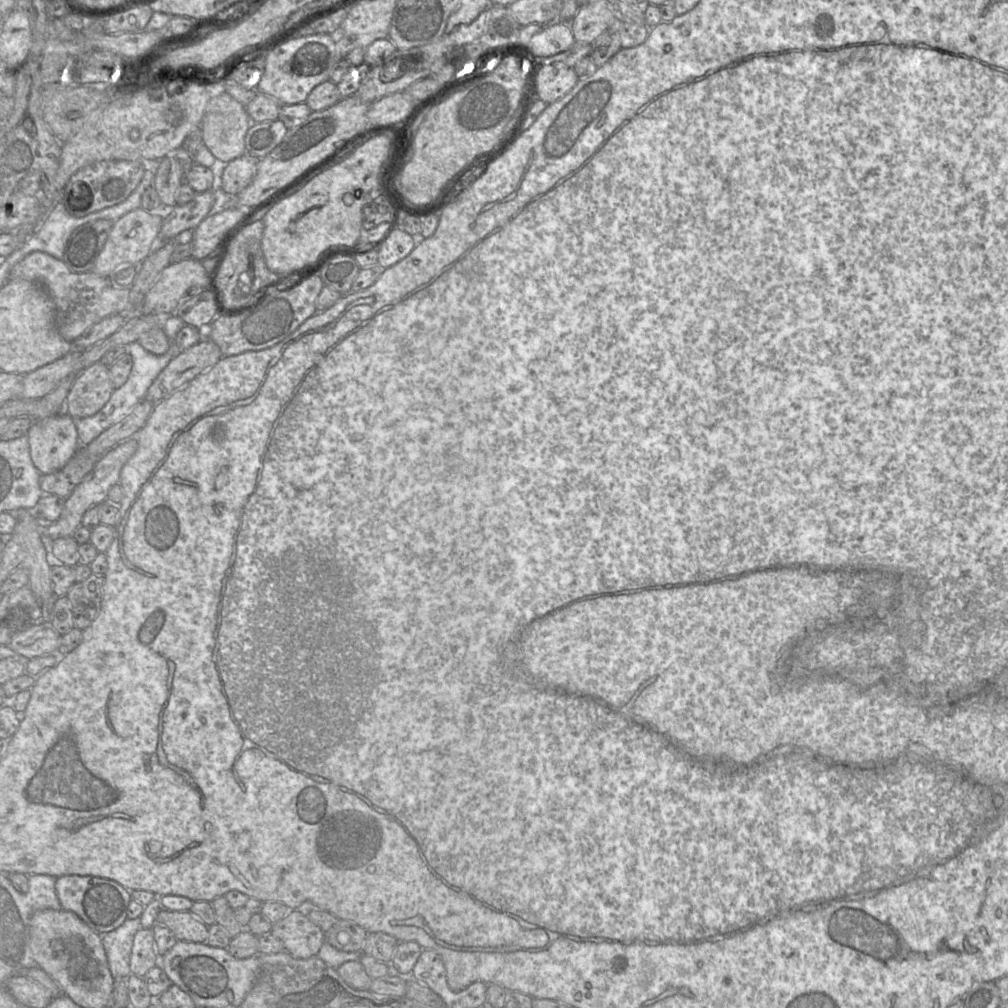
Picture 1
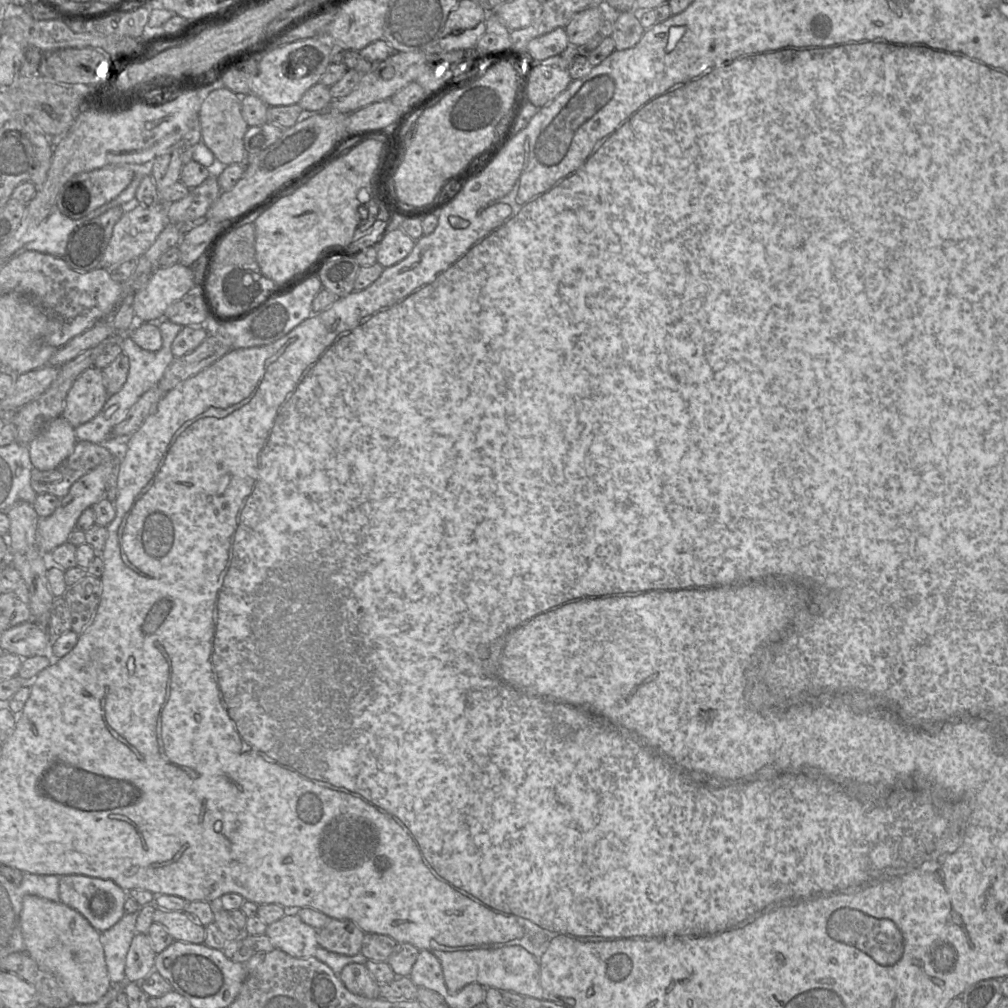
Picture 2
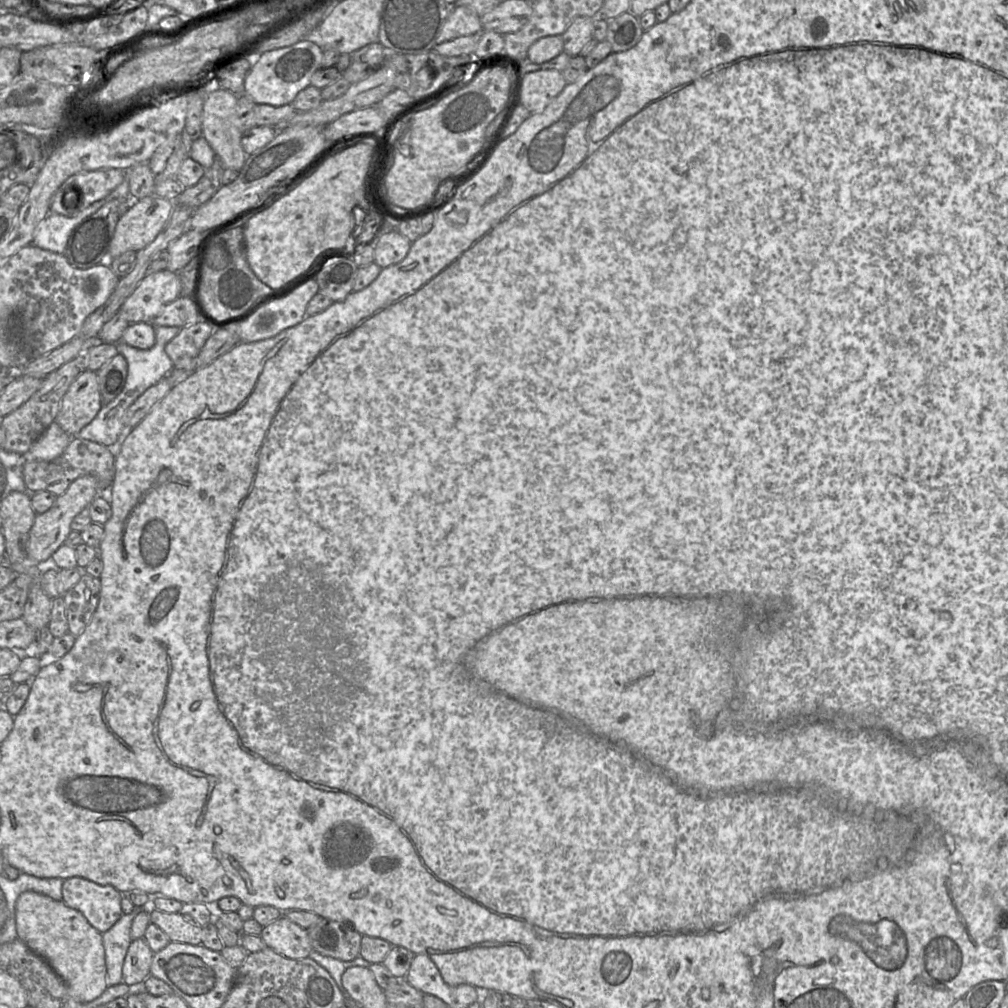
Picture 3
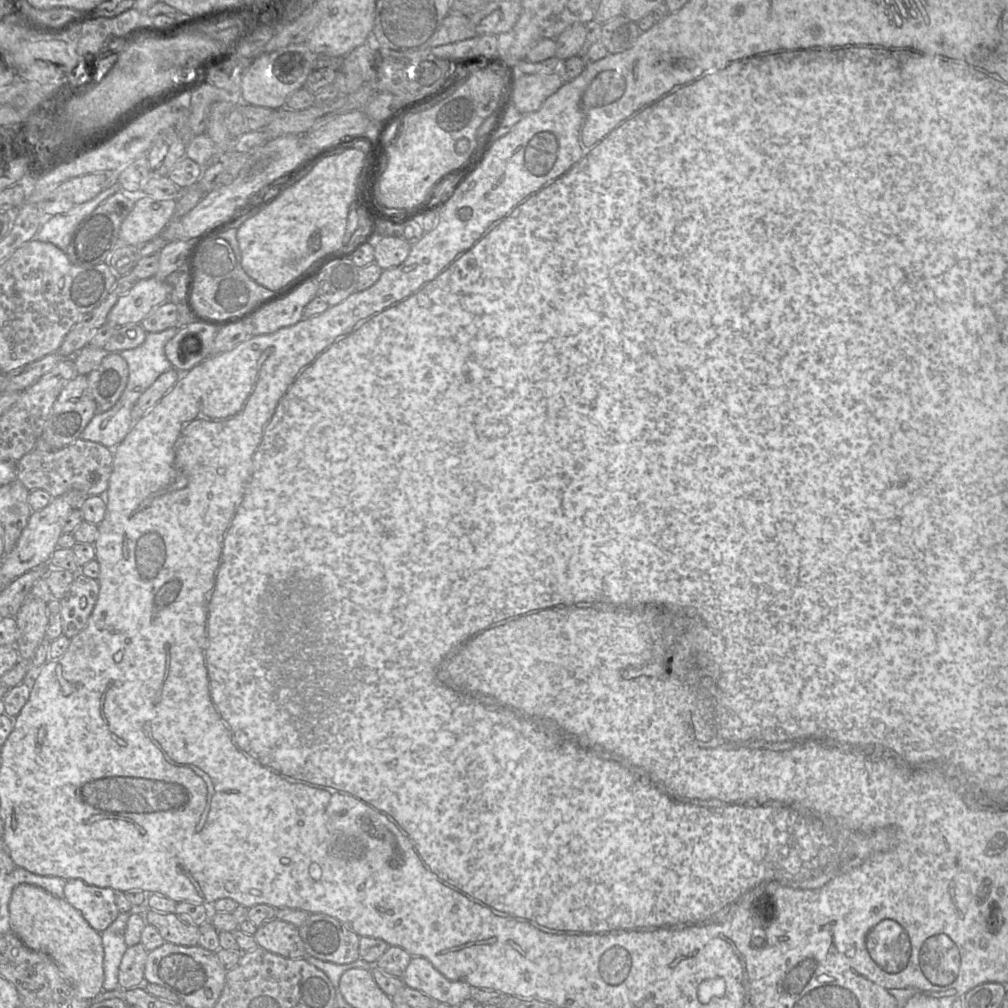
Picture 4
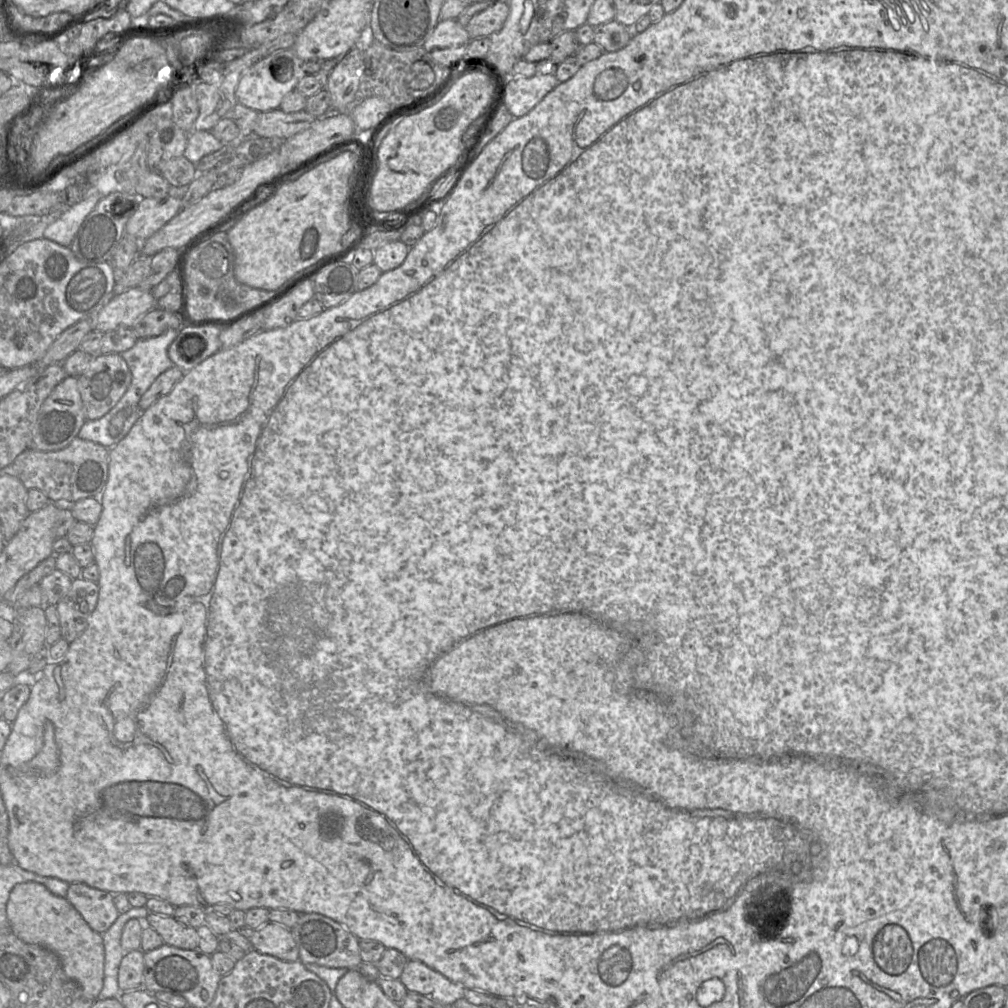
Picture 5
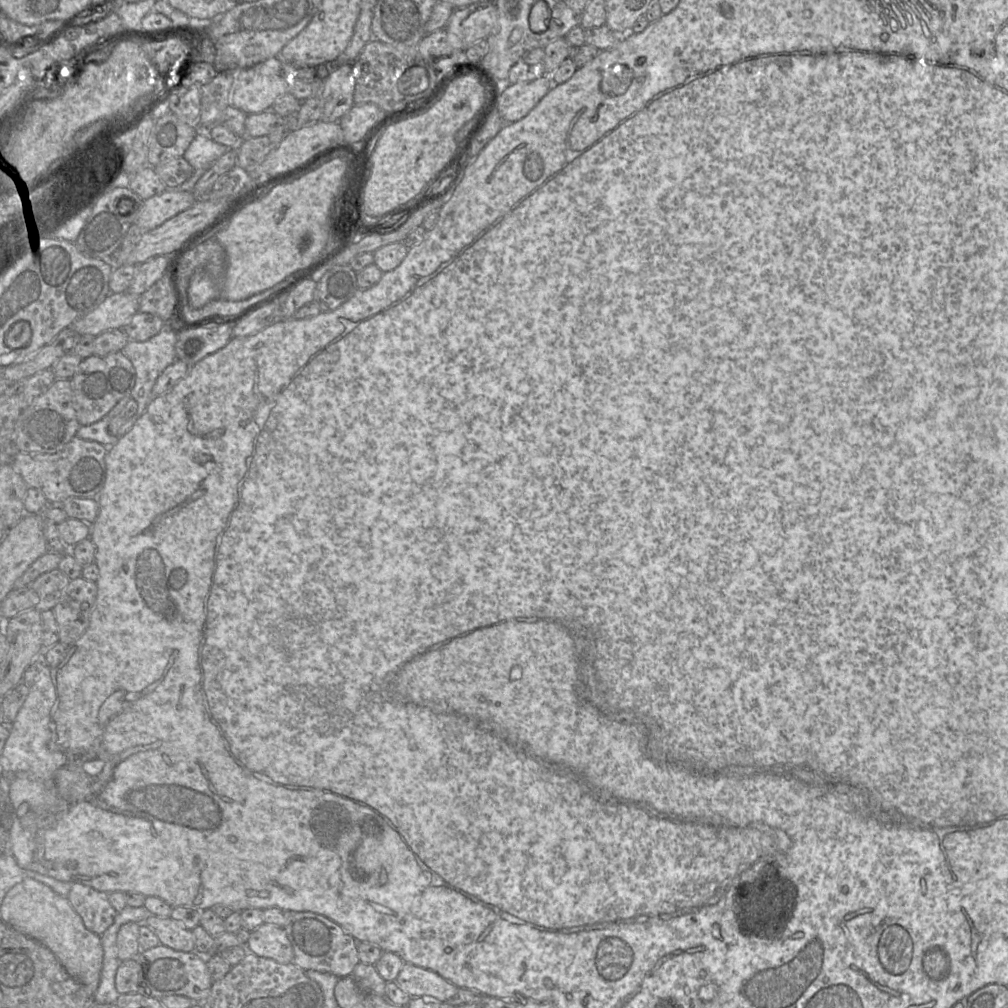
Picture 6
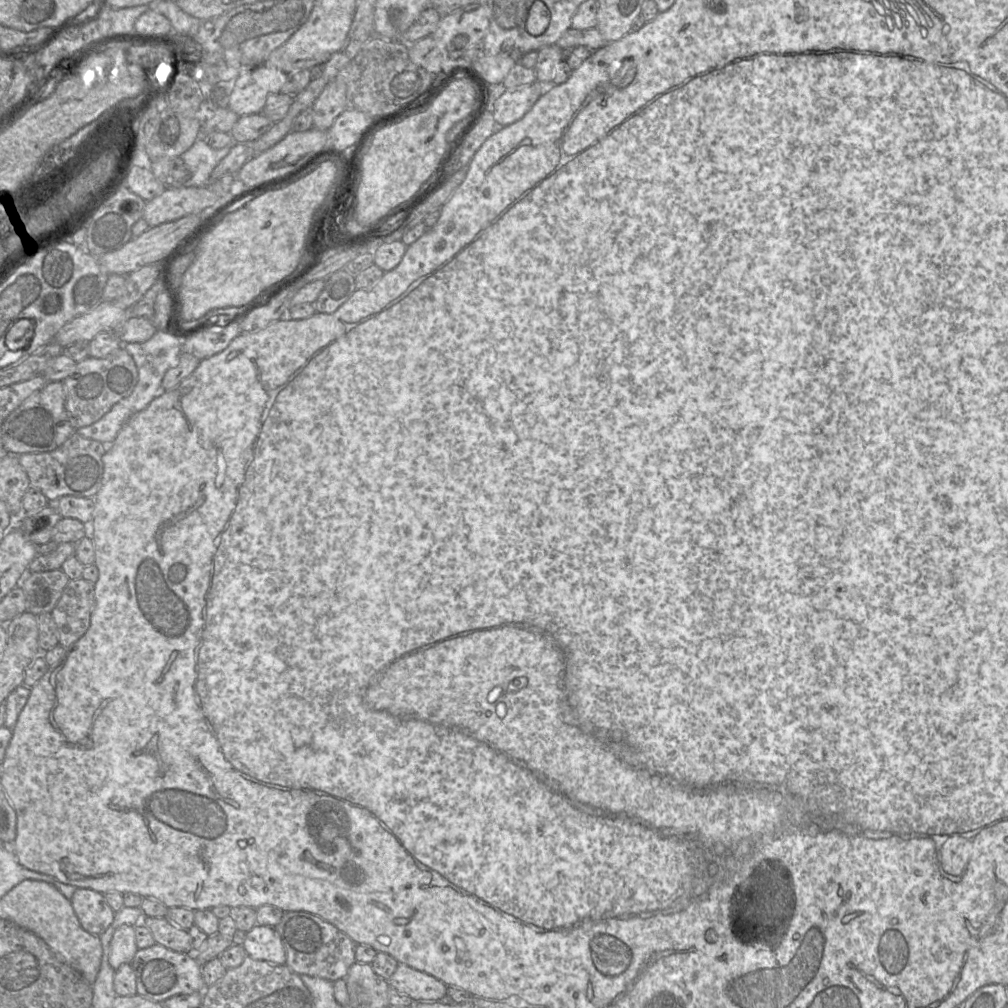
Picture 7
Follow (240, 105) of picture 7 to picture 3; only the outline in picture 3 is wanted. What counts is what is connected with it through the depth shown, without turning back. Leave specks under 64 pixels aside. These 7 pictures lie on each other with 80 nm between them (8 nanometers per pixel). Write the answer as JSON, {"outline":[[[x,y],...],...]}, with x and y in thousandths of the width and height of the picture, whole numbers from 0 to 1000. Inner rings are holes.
{"outline":[[[303,38],[291,45],[265,51],[250,59],[250,66],[242,79],[242,92],[254,103],[281,105],[308,85],[310,74],[318,68],[321,49],[313,38]]]}

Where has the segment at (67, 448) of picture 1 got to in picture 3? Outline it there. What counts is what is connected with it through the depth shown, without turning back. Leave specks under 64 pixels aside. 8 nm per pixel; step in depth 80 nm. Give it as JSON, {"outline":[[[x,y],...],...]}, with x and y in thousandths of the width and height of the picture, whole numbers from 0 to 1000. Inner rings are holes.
{"outline":[[[54,418],[31,442],[28,453],[52,457],[63,448],[71,435]]]}

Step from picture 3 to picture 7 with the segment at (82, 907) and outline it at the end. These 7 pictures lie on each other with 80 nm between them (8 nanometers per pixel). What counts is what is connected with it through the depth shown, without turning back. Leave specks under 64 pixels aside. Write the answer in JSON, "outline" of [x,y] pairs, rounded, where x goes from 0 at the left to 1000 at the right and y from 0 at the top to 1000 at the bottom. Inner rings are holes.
{"outline":[[[76,881],[69,894],[81,921],[91,928],[100,929],[113,914],[115,905],[101,886]]]}

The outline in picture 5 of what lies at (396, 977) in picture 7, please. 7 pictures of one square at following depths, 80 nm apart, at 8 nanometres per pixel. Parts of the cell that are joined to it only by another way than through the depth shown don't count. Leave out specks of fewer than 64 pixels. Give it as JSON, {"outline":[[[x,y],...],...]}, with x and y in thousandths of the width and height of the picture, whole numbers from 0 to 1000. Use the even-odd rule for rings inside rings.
{"outline":[[[405,952],[396,971],[405,983],[424,988],[440,998],[447,998],[451,993],[459,990],[461,985],[460,978],[446,973],[437,964],[427,960],[425,957],[416,952]]]}

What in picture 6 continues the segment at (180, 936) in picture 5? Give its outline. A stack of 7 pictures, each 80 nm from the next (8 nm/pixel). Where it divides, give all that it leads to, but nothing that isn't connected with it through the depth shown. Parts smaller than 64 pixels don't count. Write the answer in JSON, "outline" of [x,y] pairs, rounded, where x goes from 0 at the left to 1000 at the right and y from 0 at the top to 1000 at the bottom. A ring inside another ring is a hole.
{"outline":[[[148,908],[143,917],[156,928],[161,938],[181,944],[191,944],[193,942],[191,925],[170,910]]]}

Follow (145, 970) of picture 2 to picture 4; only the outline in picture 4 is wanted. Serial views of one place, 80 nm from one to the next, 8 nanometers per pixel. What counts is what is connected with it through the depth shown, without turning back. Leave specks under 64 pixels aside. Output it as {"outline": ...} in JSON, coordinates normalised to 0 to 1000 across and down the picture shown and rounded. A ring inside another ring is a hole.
{"outline":[[[141,936],[126,940],[118,959],[118,980],[127,982],[142,977],[147,945]]]}

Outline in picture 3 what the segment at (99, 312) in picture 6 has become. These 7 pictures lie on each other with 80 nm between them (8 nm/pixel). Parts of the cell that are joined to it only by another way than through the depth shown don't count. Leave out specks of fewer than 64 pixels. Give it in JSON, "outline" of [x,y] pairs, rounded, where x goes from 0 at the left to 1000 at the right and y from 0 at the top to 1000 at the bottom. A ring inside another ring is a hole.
{"outline":[[[166,267],[146,272],[121,302],[118,311],[128,320],[150,320],[169,300],[179,294],[180,279]]]}

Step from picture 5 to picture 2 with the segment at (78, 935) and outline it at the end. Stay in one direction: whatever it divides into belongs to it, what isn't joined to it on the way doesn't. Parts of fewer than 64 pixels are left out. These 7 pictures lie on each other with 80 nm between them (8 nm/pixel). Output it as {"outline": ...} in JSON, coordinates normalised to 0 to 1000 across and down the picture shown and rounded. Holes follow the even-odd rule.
{"outline":[[[26,888],[22,895],[21,923],[25,944],[59,972],[73,995],[95,995],[110,980],[100,926],[76,903],[62,895]]]}

